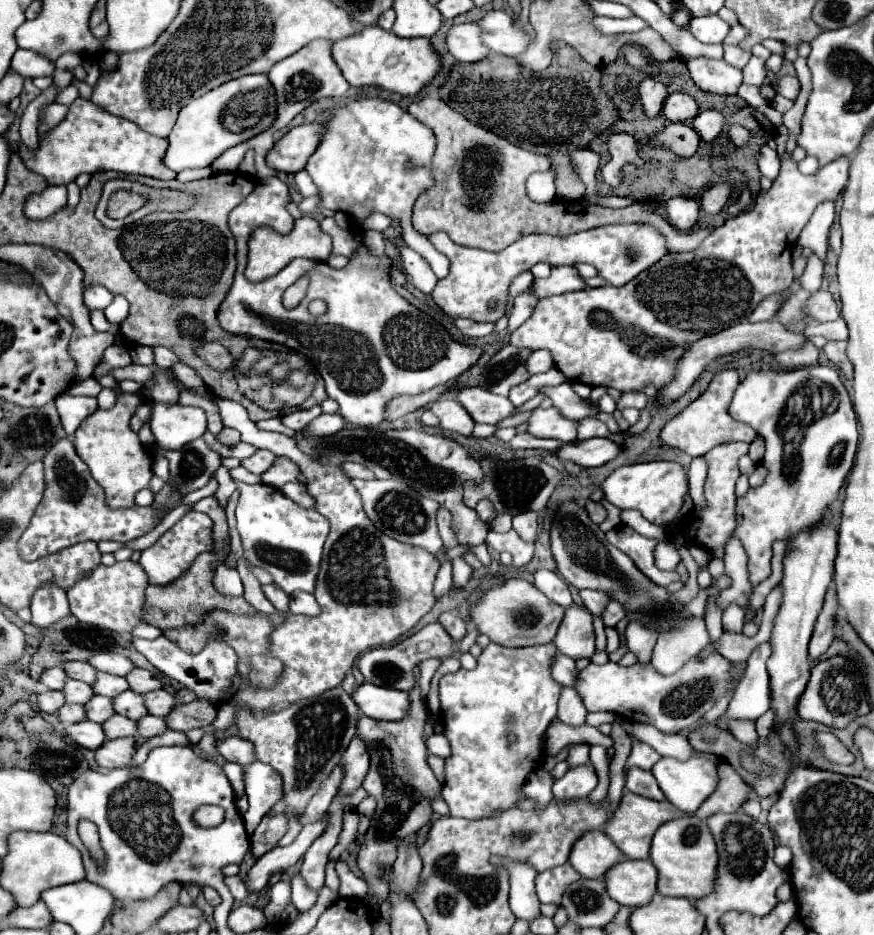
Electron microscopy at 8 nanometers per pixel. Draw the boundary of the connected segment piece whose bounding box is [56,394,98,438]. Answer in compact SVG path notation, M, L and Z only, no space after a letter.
M60 394L56 398L56 408L58 408L58 414L60 414L66 434L72 438L76 428L80 426L80 422L98 410L98 404L96 404L96 398Z

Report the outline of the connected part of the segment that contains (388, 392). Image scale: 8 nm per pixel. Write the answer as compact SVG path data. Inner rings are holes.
M268 176L268 178L256 180L256 188L252 190L252 194L248 194L247 198L232 210L230 228L232 228L232 234L236 238L238 268L236 268L234 284L232 284L230 292L226 294L224 302L220 304L220 310L218 310L218 320L230 320L230 324L222 322L222 326L226 330L230 326L232 334L248 334L248 336L254 336L254 338L284 344L284 346L300 352L308 360L312 360L318 374L326 382L328 396L338 402L340 416L348 424L358 426L358 428L378 426L384 420L384 406L390 398L394 398L398 394L426 392L434 386L448 382L450 378L460 376L462 372L466 372L470 368L470 364L444 364L444 360L424 360L424 356L480 356L482 354L482 350L478 346L468 346L468 344L460 344L458 340L454 340L452 334L440 322L436 322L426 312L420 312L408 300L404 300L390 284L388 268L392 264L392 259L388 256L377 257L372 255L365 243L356 248L356 252L350 256L346 268L334 270L326 262L316 262L316 260L308 260L308 258L294 258L284 270L278 272L278 276L272 276L272 278L258 282L258 284L248 282L244 278L248 236L260 224L266 224L266 226L278 230L280 234L290 232L294 218L286 212L288 202L290 202L288 186L282 180L278 180L276 176ZM302 274L310 274L310 294L306 294L306 298L294 310L286 310L282 306L282 292L290 284L294 284ZM316 298L324 300L326 306L328 306L326 314L322 314L322 316L312 316L310 310L308 310L308 304ZM399 315L400 334L396 334L396 317ZM408 334L412 334L412 344L424 344L424 352L412 352L412 344L408 344Z

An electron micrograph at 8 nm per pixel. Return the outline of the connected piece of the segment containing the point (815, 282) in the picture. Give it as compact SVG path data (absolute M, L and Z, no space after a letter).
M810 254L808 256L808 264L806 264L806 270L804 274L800 276L800 286L804 290L810 290L810 292L816 292L820 290L820 284L822 284L822 262L816 254Z

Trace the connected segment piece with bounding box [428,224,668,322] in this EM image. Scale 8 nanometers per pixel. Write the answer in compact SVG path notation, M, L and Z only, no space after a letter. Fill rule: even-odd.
M612 224L564 238L531 234L498 253L462 248L456 242L452 242L444 232L436 232L428 238L434 244L434 248L450 260L450 274L438 280L432 292L436 304L452 318L474 318L484 322L488 320L496 322L498 318L504 316L508 286L512 278L518 276L520 272L530 271L532 266L539 262L546 262L551 267L586 262L592 264L598 270L598 276L602 276L612 286L624 286L642 270L650 268L654 262L668 254L664 238L648 224Z

